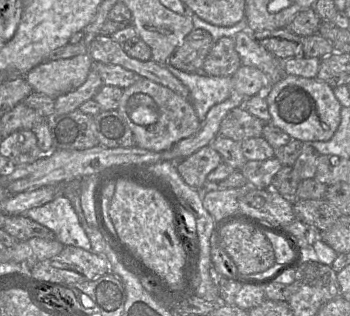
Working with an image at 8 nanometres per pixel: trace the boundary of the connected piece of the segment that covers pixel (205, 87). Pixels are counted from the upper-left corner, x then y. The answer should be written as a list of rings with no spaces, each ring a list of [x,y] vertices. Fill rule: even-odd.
[[[164,65],[189,90],[189,101],[199,122],[203,121],[208,111],[215,105],[225,101],[232,94],[231,77],[213,77],[204,73],[186,73]]]

